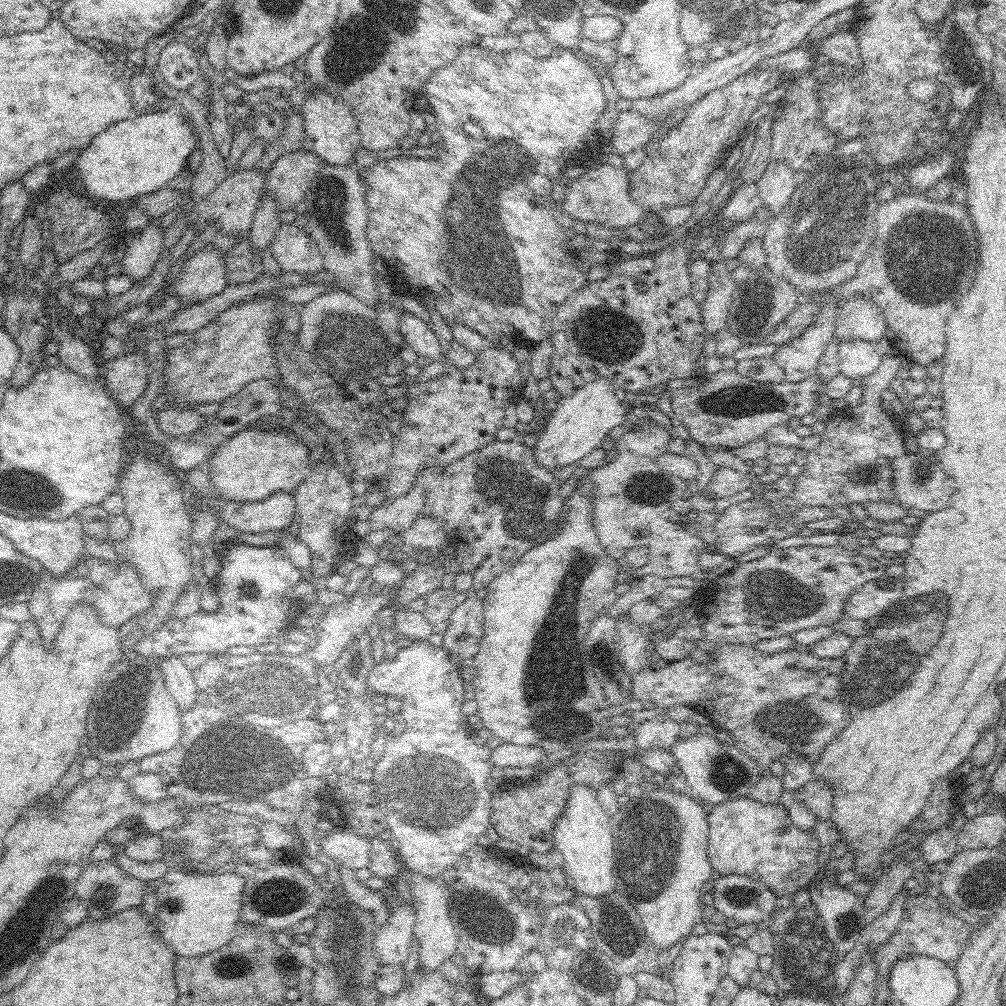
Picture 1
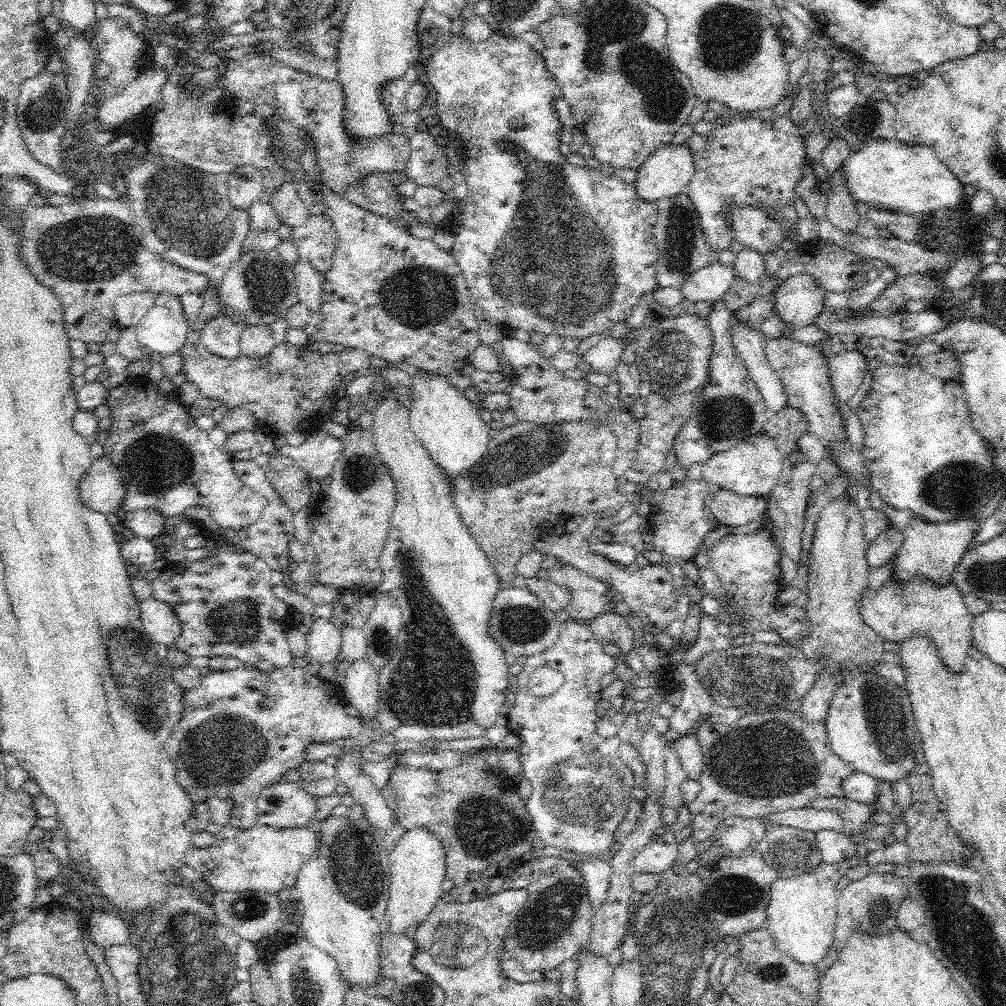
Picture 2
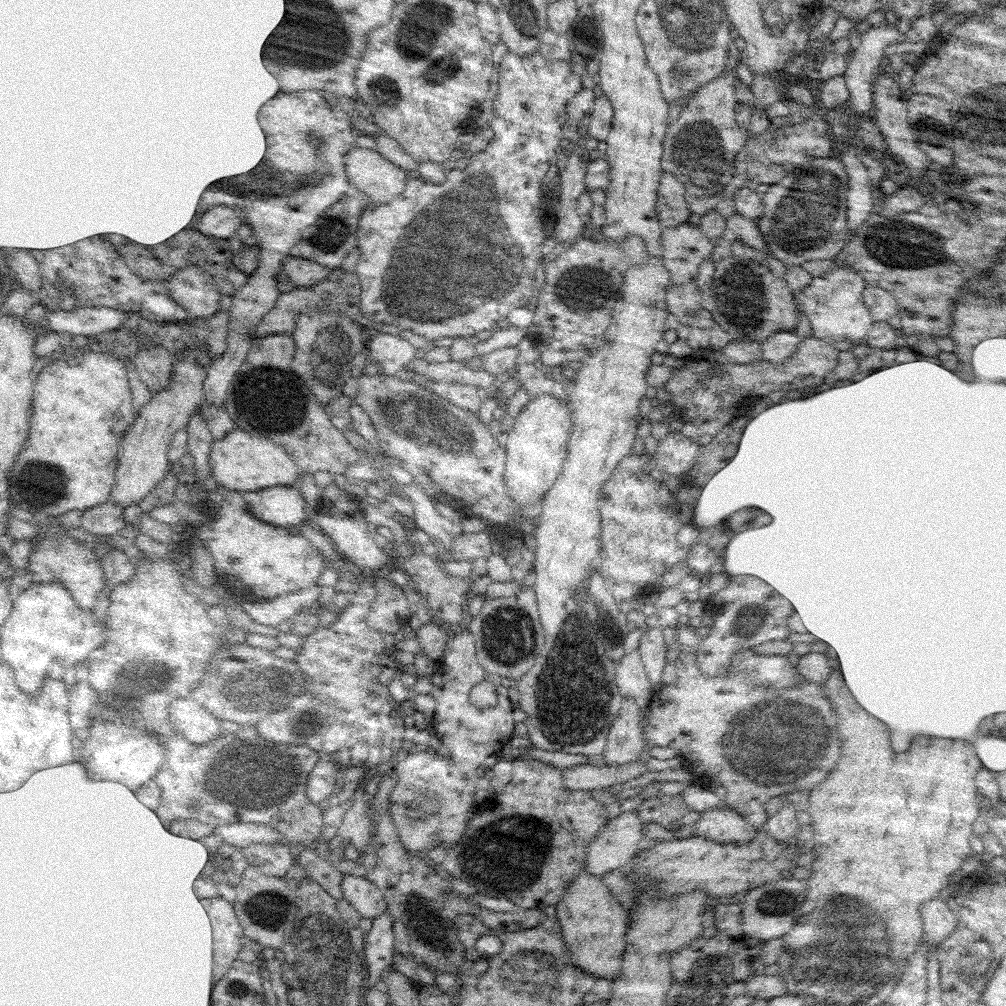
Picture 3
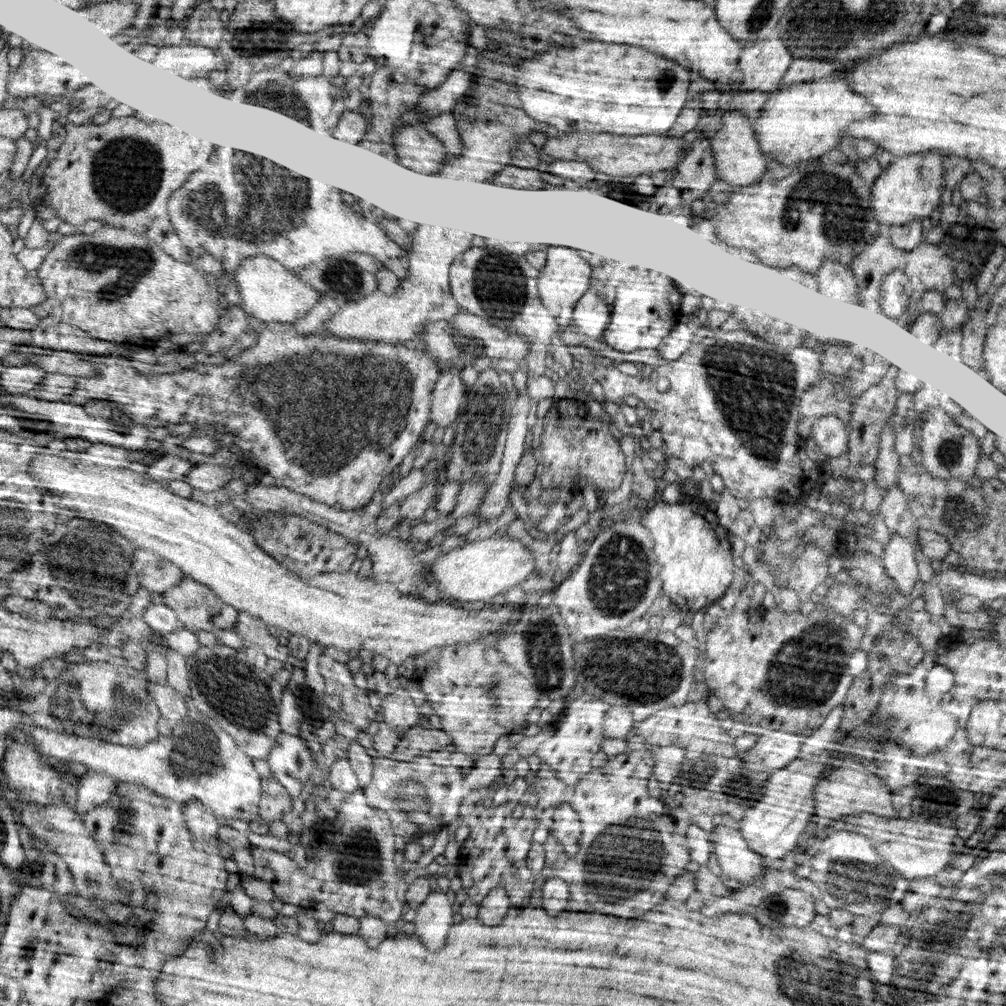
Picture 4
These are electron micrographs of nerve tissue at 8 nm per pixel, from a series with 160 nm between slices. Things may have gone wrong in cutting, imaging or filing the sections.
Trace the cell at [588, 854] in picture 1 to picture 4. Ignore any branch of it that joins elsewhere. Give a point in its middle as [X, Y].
[853, 790]

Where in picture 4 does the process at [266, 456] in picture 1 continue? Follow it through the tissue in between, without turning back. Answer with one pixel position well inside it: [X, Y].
[567, 276]

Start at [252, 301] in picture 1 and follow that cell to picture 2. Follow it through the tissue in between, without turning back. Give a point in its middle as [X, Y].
[803, 371]

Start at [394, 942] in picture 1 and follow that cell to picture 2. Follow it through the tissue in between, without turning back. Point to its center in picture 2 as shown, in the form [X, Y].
[626, 984]

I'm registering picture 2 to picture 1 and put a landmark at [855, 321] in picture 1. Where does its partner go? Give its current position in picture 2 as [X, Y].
[161, 295]

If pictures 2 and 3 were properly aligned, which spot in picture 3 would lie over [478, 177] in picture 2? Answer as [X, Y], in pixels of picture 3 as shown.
[542, 177]

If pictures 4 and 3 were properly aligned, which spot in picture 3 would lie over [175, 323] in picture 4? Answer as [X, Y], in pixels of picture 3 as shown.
[450, 134]

